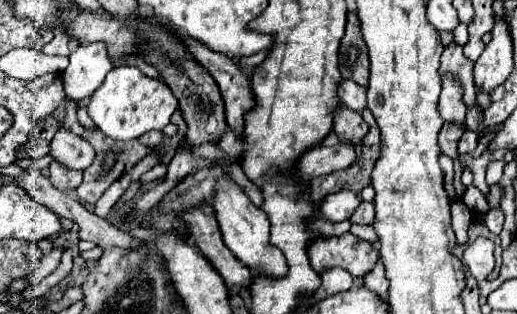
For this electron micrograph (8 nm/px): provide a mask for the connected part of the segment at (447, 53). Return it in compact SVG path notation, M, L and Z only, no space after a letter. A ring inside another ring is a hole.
M451 41L443 53L441 53L441 67L439 67L439 75L453 75L459 79L459 85L463 87L463 101L467 107L475 107L477 105L477 97L475 97L475 83L473 83L473 61L469 61L463 55L463 47L455 41Z

